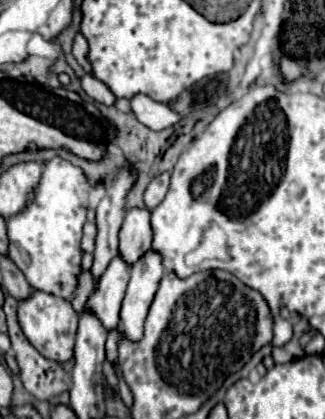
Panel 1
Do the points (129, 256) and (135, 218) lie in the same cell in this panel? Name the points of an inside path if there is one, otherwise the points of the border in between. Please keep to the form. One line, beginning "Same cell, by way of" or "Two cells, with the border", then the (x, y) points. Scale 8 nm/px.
Same cell, by way of (137, 235)

